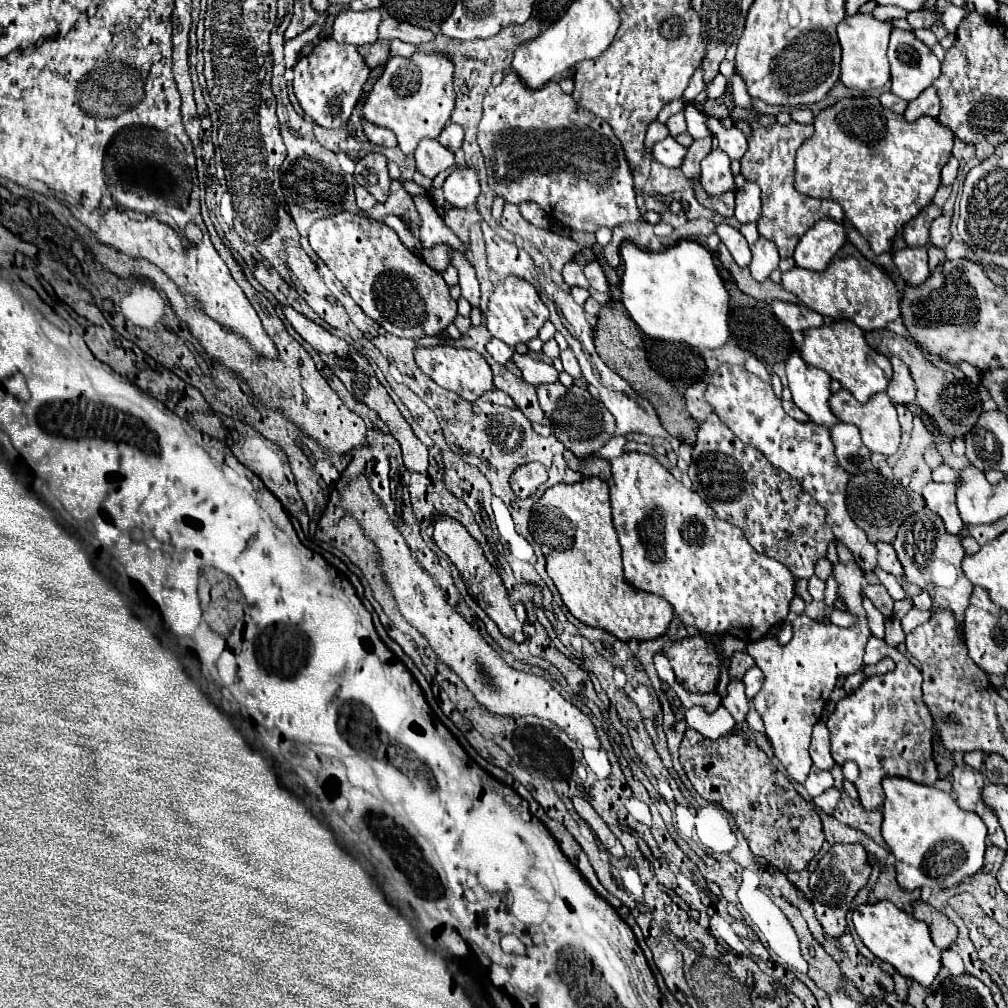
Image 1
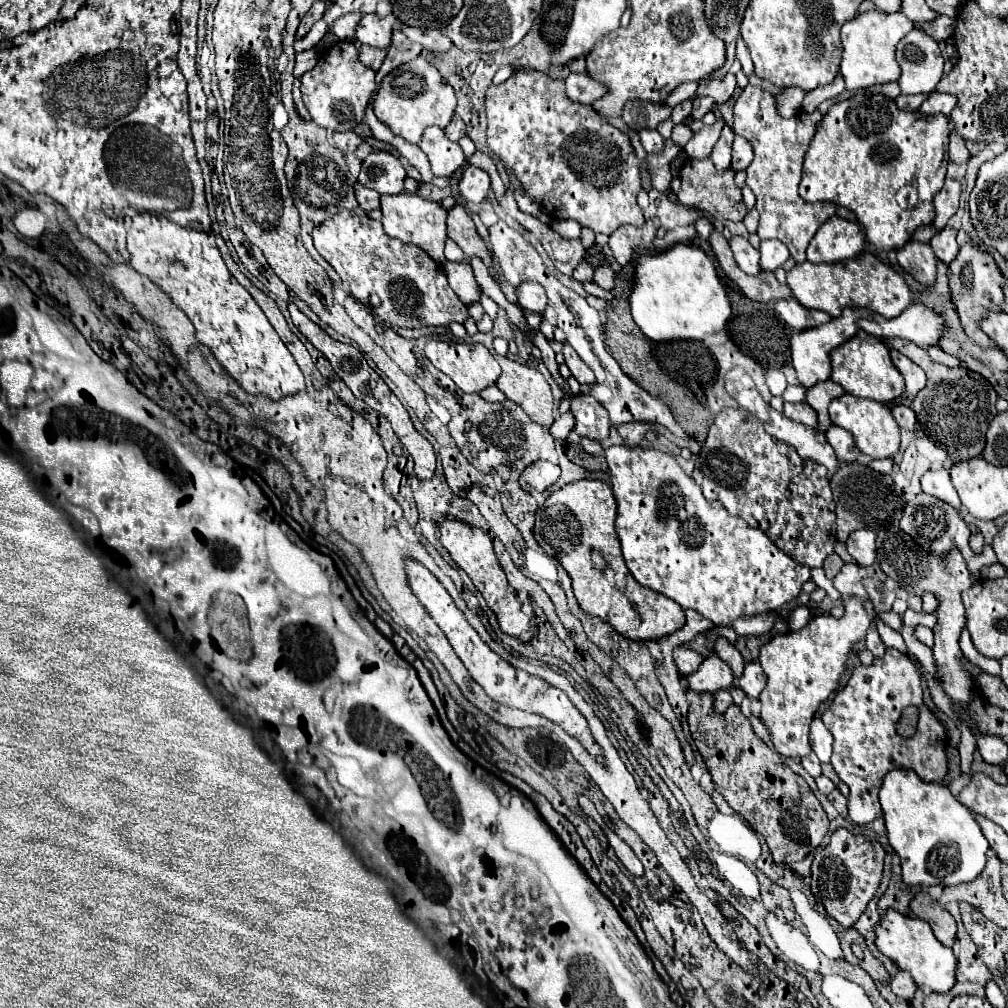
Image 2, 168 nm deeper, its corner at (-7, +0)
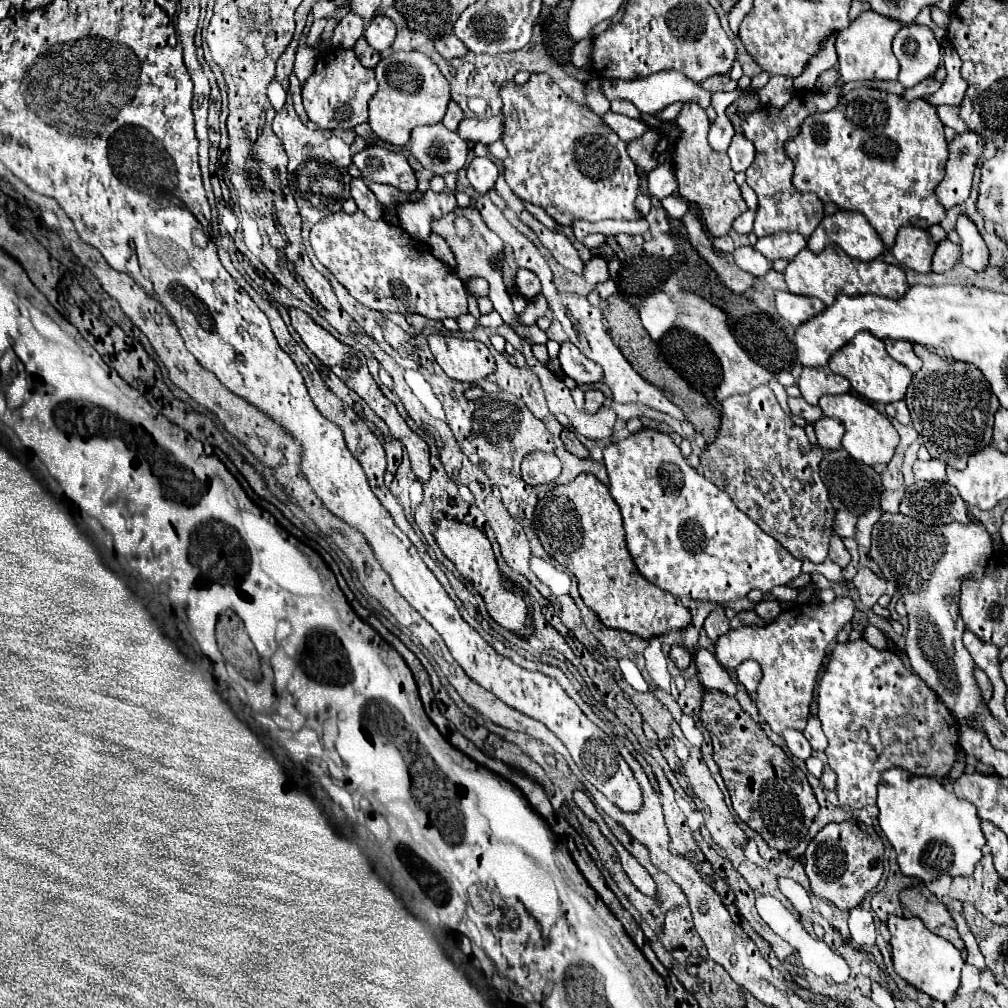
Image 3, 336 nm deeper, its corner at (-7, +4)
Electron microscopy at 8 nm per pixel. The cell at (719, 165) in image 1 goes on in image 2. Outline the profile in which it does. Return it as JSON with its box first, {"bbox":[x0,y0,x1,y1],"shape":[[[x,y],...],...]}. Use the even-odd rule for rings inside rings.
{"bbox":[710,125,734,171],"shape":[[[724,125],[722,135],[720,135],[720,139],[718,139],[718,143],[716,143],[716,147],[712,149],[712,155],[710,155],[710,159],[714,161],[718,171],[726,171],[730,167],[732,141],[734,141],[734,131],[732,131],[732,127]]]}

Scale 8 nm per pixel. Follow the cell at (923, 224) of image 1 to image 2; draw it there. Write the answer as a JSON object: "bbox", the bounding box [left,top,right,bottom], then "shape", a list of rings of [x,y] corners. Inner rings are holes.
{"bbox":[932,177,962,229],"shape":[[[946,177],[946,183],[942,187],[940,193],[936,193],[934,197],[934,207],[936,207],[936,217],[932,221],[932,227],[934,229],[944,229],[948,219],[958,211],[958,201],[960,201],[960,193],[962,193],[962,187],[956,179],[948,179]]]}

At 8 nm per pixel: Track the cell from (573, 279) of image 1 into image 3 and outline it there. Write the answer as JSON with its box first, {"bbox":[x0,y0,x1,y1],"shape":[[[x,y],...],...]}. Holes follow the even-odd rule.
{"bbox":[584,257,610,285],"shape":[[[592,257],[586,265],[584,265],[584,277],[590,285],[596,285],[596,283],[602,283],[606,279],[610,279],[610,273],[608,273],[608,261],[602,259],[602,257]]]}

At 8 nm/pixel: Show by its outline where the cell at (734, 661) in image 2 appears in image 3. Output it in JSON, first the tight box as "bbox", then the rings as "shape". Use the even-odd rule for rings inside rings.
{"bbox":[704,607,730,643],"shape":[[[716,607],[716,609],[706,617],[704,629],[706,629],[708,637],[710,637],[714,643],[716,643],[716,639],[718,639],[722,633],[726,633],[726,631],[730,629],[728,617],[724,615],[724,609],[722,609],[722,607]]]}

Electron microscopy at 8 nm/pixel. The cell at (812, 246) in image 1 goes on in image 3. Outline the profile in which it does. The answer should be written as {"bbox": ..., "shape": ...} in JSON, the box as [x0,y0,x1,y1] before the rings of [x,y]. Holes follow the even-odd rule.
{"bbox":[808,211,886,261],"shape":[[[836,211],[820,221],[808,239],[808,249],[820,253],[826,245],[838,245],[846,255],[860,261],[874,261],[886,251],[868,219],[854,211]]]}

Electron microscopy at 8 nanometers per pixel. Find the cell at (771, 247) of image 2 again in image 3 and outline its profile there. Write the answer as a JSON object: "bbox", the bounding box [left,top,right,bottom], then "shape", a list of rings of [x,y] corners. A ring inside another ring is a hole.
{"bbox":[754,233,806,259],"shape":[[[776,233],[768,237],[760,237],[754,245],[756,251],[760,251],[766,259],[794,259],[802,249],[806,247],[806,237],[800,233]]]}

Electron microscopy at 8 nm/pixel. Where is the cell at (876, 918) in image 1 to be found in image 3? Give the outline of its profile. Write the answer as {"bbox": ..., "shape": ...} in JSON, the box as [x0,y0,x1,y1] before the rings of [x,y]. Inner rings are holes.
{"bbox":[888,917,964,1001],"shape":[[[888,917],[888,929],[890,929],[890,945],[892,945],[892,961],[894,971],[912,987],[918,991],[930,995],[936,1001],[952,1001],[960,987],[960,969],[964,965],[964,959],[952,943],[930,929],[924,927],[924,923],[916,917]]]}

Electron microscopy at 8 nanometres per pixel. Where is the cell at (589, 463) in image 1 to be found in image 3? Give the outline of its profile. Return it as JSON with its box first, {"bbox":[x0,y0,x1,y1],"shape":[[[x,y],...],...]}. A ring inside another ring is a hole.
{"bbox":[560,429,588,459],"shape":[[[562,429],[560,437],[562,437],[562,441],[564,441],[564,447],[566,447],[572,455],[576,455],[576,457],[580,457],[580,459],[586,459],[586,457],[588,457],[586,447],[578,441],[578,437],[576,437],[570,429]]]}

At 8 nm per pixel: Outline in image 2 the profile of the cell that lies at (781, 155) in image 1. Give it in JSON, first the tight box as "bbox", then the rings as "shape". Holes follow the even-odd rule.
{"bbox":[734,87,836,263],"shape":[[[744,87],[734,105],[734,133],[744,135],[754,147],[754,159],[746,169],[746,185],[756,195],[756,209],[760,213],[758,235],[760,239],[778,239],[788,245],[796,263],[806,261],[806,247],[818,227],[836,215],[834,203],[808,203],[798,195],[798,183],[804,163],[804,153],[820,123],[820,111],[804,113],[784,119],[776,109],[776,99],[758,87]]]}

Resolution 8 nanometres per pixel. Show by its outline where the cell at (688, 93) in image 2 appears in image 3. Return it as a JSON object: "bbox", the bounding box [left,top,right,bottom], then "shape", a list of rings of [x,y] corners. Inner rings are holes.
{"bbox":[602,69,712,113],"shape":[[[668,69],[668,71],[660,71],[656,75],[650,75],[650,77],[644,77],[644,79],[634,79],[634,81],[604,81],[602,83],[602,91],[604,95],[612,101],[612,99],[626,99],[630,103],[636,105],[636,109],[640,113],[658,113],[662,111],[664,107],[672,105],[672,103],[698,103],[702,109],[706,109],[710,106],[710,97],[712,93],[702,89],[698,83],[694,83],[692,79],[688,79],[684,73],[680,71],[674,71],[674,69]]]}

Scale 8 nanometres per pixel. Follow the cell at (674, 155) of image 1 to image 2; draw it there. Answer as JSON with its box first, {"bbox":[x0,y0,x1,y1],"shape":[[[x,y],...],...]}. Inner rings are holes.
{"bbox":[638,129,664,153],"shape":[[[642,129],[642,131],[638,131],[638,137],[640,137],[640,141],[642,141],[642,145],[644,145],[644,149],[648,151],[648,153],[662,153],[664,151],[664,137],[658,133],[658,131],[648,131],[648,129]]]}

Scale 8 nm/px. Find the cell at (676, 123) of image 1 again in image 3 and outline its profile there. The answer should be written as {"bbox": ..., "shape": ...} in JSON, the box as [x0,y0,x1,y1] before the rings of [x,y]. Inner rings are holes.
{"bbox":[702,75,738,93],"shape":[[[714,75],[714,77],[708,77],[702,83],[702,87],[716,93],[716,91],[734,91],[738,87],[738,83],[732,81],[728,75]]]}

